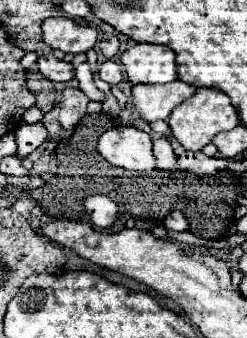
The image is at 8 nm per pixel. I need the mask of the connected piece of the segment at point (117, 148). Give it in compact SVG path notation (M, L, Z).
M121 121L117 127L105 131L97 145L103 159L115 167L123 167L135 173L157 169L153 157L153 141L147 133L127 127Z

